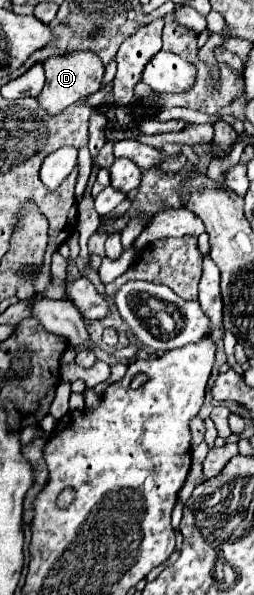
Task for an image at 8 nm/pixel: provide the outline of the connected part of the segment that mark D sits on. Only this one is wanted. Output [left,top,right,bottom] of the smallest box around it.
[38,50,104,116]

